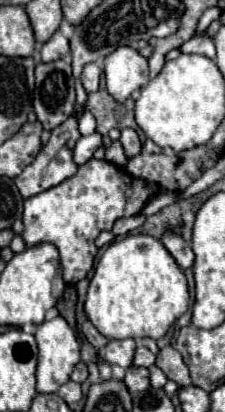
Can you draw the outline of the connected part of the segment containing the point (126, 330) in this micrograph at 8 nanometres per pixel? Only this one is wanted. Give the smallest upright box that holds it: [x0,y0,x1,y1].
[85,235,189,339]

